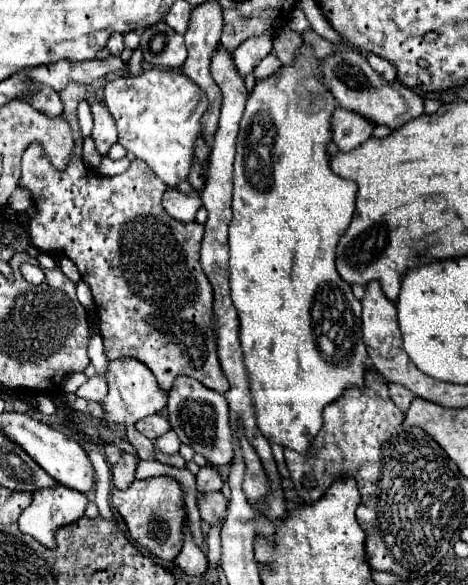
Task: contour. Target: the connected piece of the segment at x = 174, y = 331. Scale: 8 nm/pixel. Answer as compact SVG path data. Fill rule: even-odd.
M70 81L62 91L60 99L64 103L64 117L74 131L74 155L66 171L56 171L44 157L42 147L32 143L22 155L22 177L20 187L32 193L34 207L38 211L30 221L32 245L42 251L64 251L78 267L82 281L92 289L94 303L100 317L100 335L104 339L106 357L112 361L116 357L134 357L148 365L156 375L162 389L170 389L178 375L188 375L198 379L202 385L218 393L228 391L228 379L220 369L218 349L216 349L216 315L212 311L214 291L200 267L200 243L204 225L180 223L162 209L162 193L166 189L144 161L132 161L130 167L114 177L102 177L90 171L82 161L82 133L78 125L78 103L86 97L86 85Z

